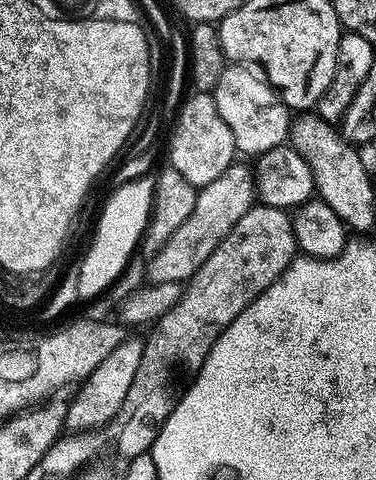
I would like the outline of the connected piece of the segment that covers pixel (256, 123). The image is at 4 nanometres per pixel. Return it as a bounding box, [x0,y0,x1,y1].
[212,66,292,158]

